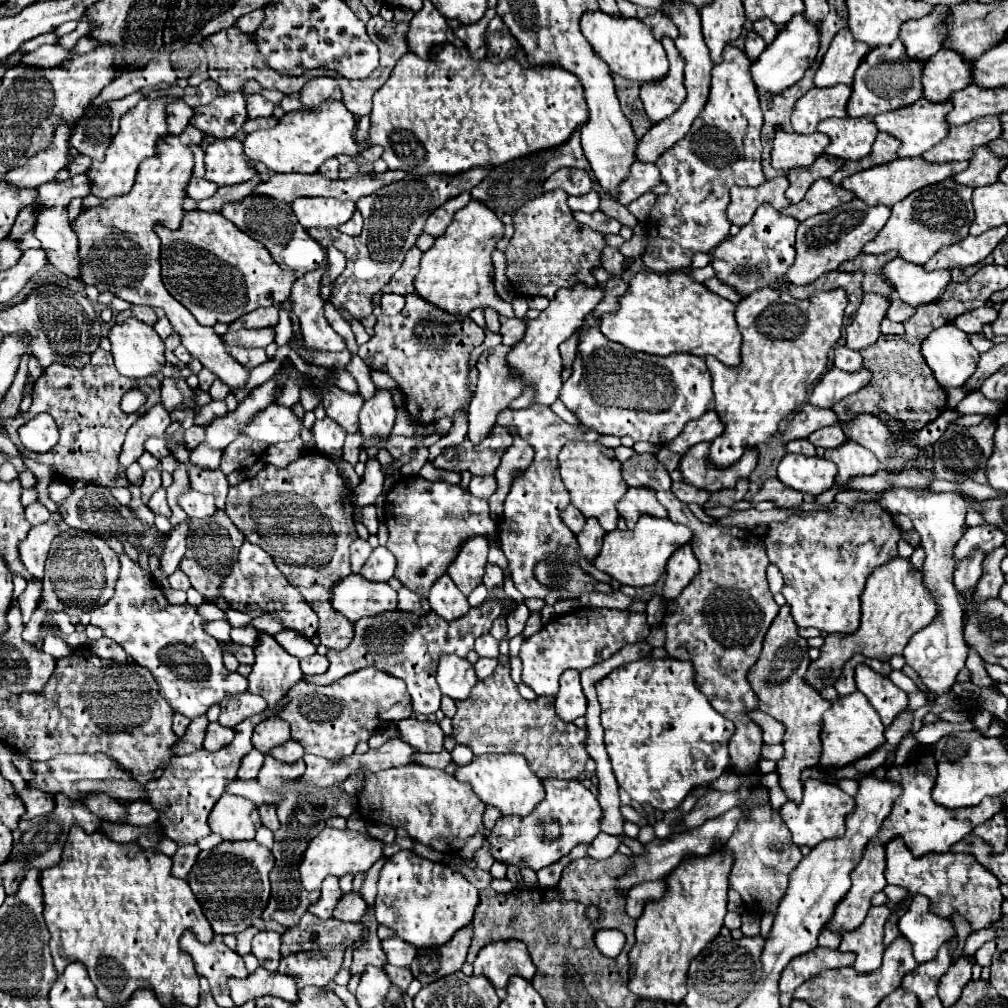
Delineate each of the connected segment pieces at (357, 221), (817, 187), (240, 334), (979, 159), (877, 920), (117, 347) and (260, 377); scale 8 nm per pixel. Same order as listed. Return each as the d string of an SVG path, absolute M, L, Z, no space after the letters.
M356 210L354 216L346 224L342 224L342 228L338 228L338 230L344 234L350 234L350 236L358 236L362 230L362 214Z
M816 180L810 186L810 190L806 192L804 200L780 210L780 214L782 216L792 216L798 222L802 222L802 220L806 220L810 216L832 210L834 206L840 206L840 204L852 200L852 198L854 198L852 192L846 192L840 186L834 186L830 180Z
M260 328L260 330L236 330L224 334L226 344L242 344L246 348L266 348L276 340L274 328Z
M978 146L972 152L970 164L964 172L958 172L954 176L954 180L958 184L970 186L970 188L978 188L978 186L988 186L994 184L998 180L1000 170L1004 168L1004 158L994 156L986 146Z
M872 906L866 914L866 920L854 932L842 932L840 952L854 952L856 962L854 970L860 974L874 972L882 966L884 954L884 924L890 916L888 906Z
M126 318L122 324L110 328L108 340L120 374L144 378L160 372L164 364L164 342L154 326L138 318Z
M290 343L283 345L277 349L276 354L272 360L263 363L251 370L248 382L246 382L242 388L238 388L238 390L232 391L236 396L238 403L242 402L242 400L244 400L244 398L246 398L254 388L262 385L275 374L276 370L282 364L284 358L288 357L290 350Z

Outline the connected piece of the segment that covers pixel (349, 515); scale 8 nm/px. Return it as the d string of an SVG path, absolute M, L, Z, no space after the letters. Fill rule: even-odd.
M310 452L286 468L266 464L254 478L230 486L226 514L248 542L264 548L272 556L278 570L318 614L320 642L326 648L346 648L354 636L354 626L330 608L330 584L334 584L338 576L352 572L348 544L352 538L358 538L358 534L354 528L352 490L346 488L336 462L326 454ZM270 528L282 528L282 532L272 532ZM302 528L316 530L306 532Z

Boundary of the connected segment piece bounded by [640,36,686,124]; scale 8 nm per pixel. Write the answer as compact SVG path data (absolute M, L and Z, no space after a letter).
M662 36L662 44L664 44L668 60L670 60L670 70L662 80L642 84L642 90L640 90L644 110L646 110L648 118L652 120L652 124L670 116L678 108L678 104L682 104L682 100L686 96L686 90L682 84L686 60L680 56L680 52L674 46L674 40L670 36Z

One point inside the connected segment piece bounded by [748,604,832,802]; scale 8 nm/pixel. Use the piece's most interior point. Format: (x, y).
(777, 678)

